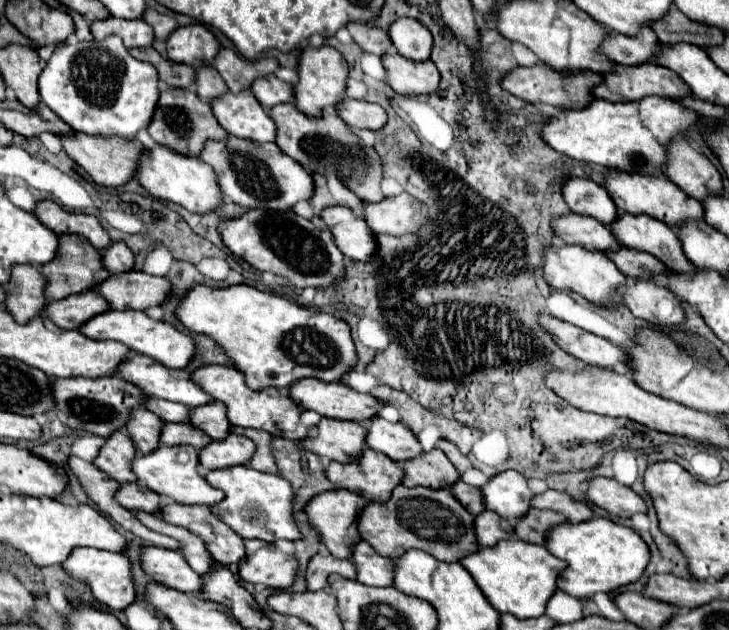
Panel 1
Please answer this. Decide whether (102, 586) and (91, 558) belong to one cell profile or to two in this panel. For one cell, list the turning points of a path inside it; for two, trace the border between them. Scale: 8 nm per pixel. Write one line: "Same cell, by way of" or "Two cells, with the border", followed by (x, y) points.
Same cell, by way of (105, 580)

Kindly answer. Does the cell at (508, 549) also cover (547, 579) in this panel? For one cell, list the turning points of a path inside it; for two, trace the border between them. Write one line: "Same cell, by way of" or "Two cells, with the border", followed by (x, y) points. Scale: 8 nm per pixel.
Same cell, by way of (518, 565), (545, 578)

